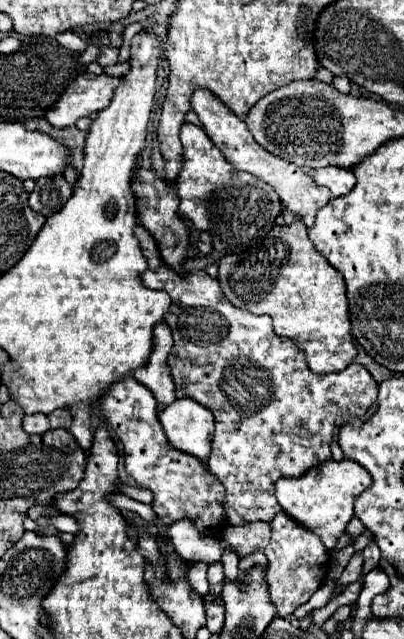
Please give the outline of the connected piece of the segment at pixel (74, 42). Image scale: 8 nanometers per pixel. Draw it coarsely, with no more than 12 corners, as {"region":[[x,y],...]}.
{"region":[[63,31],[55,39],[73,53],[85,51],[83,41],[73,31]]}

